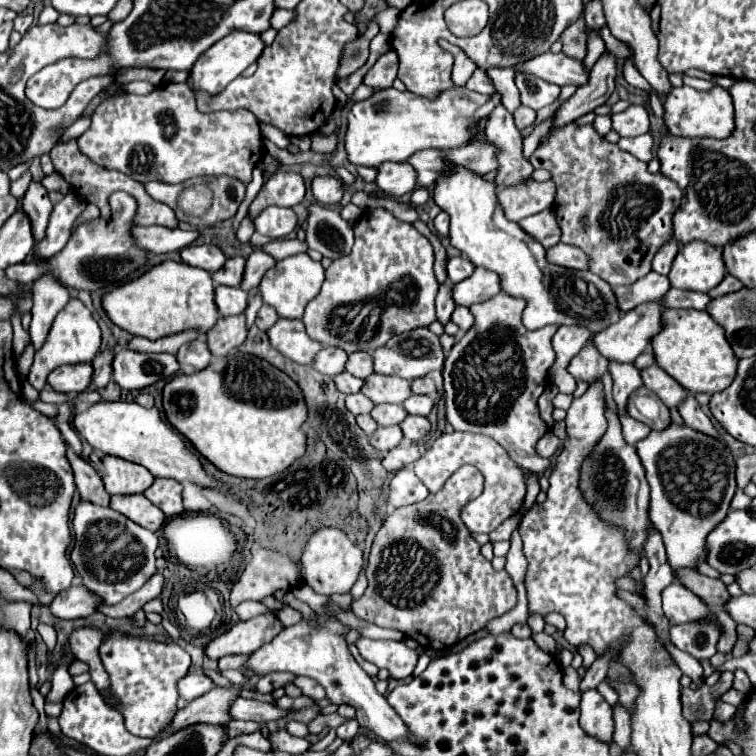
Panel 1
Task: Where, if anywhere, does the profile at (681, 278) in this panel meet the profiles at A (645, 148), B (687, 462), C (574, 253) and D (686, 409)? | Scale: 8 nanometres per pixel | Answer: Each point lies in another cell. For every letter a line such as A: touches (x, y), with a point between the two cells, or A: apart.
A: apart
B: apart
C: apart
D: apart

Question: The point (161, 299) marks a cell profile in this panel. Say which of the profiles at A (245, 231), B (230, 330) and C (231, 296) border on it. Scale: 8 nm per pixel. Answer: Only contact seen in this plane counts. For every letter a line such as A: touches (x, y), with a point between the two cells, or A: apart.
A: apart
B: touches (212, 326)
C: touches (214, 301)

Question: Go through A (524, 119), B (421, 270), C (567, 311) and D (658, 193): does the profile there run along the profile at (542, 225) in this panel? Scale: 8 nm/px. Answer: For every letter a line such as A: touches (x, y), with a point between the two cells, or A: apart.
A: apart
B: apart
C: touches (531, 236)
D: touches (557, 222)

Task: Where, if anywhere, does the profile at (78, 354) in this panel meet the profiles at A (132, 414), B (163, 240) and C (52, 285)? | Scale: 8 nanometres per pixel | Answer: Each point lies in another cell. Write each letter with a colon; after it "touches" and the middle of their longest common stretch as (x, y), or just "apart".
A: apart
B: apart
C: touches (51, 323)

